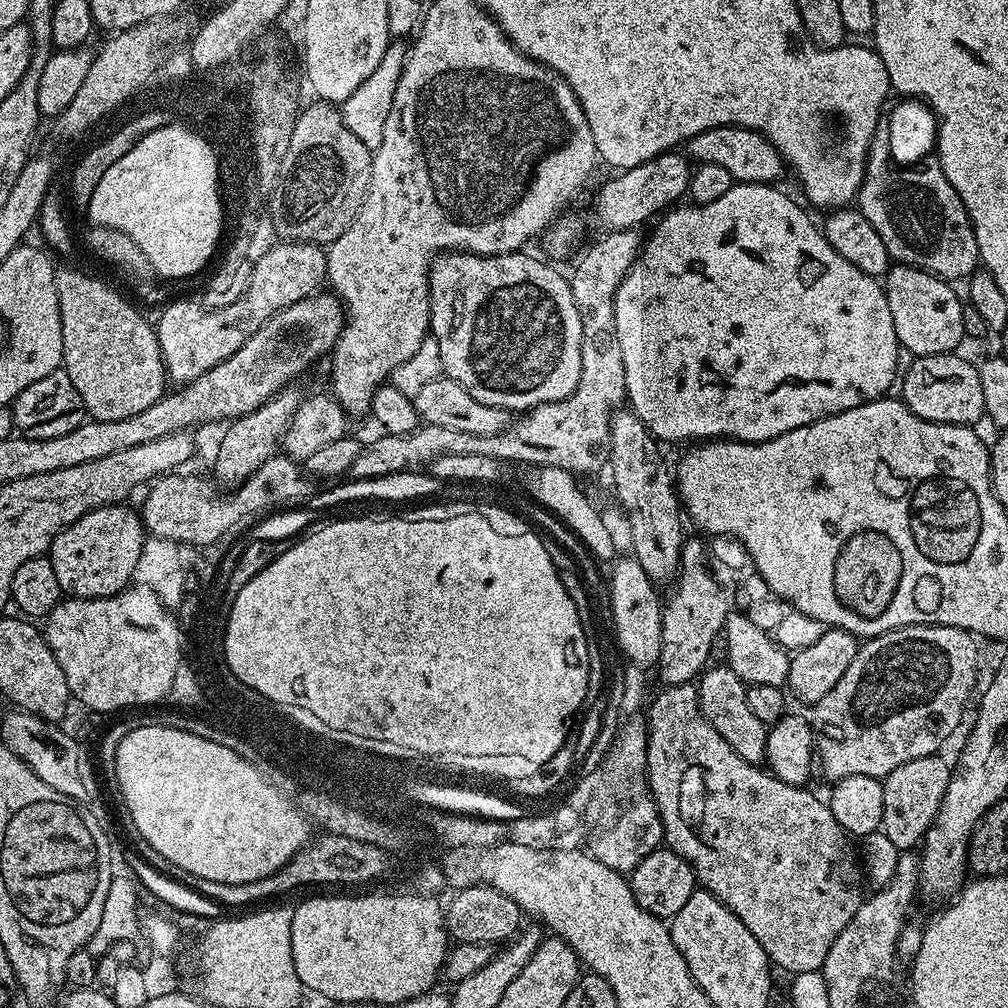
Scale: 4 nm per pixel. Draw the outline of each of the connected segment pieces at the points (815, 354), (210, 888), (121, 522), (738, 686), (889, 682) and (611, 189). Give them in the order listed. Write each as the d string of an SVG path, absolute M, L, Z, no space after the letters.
M736 182L730 190L726 190L726 194L722 194L722 198L714 202L680 207L684 206L665 211L655 221L656 229L643 241L640 255L627 278L620 284L613 300L616 333L623 352L622 364L626 370L626 398L630 404L632 402L631 411L656 440L669 440L676 444L679 440L707 442L723 438L757 444L790 430L798 430L827 416L845 412L868 400L879 400L892 383L897 383L902 349L894 330L894 318L890 315L890 302L884 293L883 283L875 276L862 274L862 270L858 270L854 262L842 258L842 254L838 254L838 250L834 250L834 246L826 242L817 221L815 224L786 193L779 192L772 184Z
M321 835L321 840L309 842L292 857L290 862L286 862L286 866L282 866L274 874L270 874L266 878L258 878L254 882L242 882L241 884L227 884L226 882L214 882L210 878L198 878L194 874L190 874L186 870L182 870L182 866L174 866L174 862L170 862L166 858L162 858L162 854L158 854L158 850L154 850L154 846L150 846L146 841L139 838L131 841L130 847L137 852L138 857L143 862L152 866L154 870L165 875L166 878L172 879L176 883L184 884L188 888L192 888L200 895L204 895L210 900L214 900L220 905L232 910L240 910L243 904L252 904L248 906L256 906L261 902L268 902L271 896L280 896L283 892L292 892L295 888L304 888L307 884L338 884L338 886L348 886L348 842L350 838L344 838L333 835Z
M123 503L104 504L101 508L90 510L52 539L50 559L65 597L93 600L114 596L133 583L146 529L141 517L124 507L128 506Z
M705 667L698 680L702 714L708 719L710 726L714 726L714 730L718 730L718 734L722 734L726 742L730 742L730 750L734 750L738 758L746 758L746 762L757 766L763 765L766 760L769 725L762 723L750 710L749 685L743 684L732 668L712 667Z
M911 624L905 628L895 628L889 632L883 632L881 636L874 636L865 639L857 647L854 654L854 662L846 666L846 674L838 678L838 686L826 694L817 704L811 705L810 723L817 733L820 732L826 739L818 744L818 772L828 779L828 782L835 782L842 778L850 778L850 774L866 774L877 778L885 778L898 766L903 763L913 762L914 759L923 756L934 756L941 751L940 747L952 736L952 731L960 724L960 719L964 716L964 707L968 704L968 699L972 696L972 691L976 688L976 644L977 637L972 633L964 631L963 628L951 628L945 624Z
M676 150L663 152L638 166L625 168L601 186L596 196L596 220L604 230L620 232L624 228L636 228L643 220L651 221L657 214L685 199L693 169L689 157L684 154L679 156L678 153Z

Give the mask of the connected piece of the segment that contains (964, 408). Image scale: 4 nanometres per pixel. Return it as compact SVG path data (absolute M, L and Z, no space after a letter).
M955 352L918 356L911 362L913 364L908 369L903 369L899 395L907 408L918 414L918 418L939 424L969 426L979 425L979 420L985 419L986 398L982 398L982 378L977 365L961 360Z

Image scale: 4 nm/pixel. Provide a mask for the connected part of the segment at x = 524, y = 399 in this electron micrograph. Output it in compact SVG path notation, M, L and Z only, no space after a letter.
M527 251L507 252L505 256L476 256L473 252L445 252L433 259L428 270L428 301L430 302L430 336L438 342L438 350L444 367L443 375L449 380L458 382L478 402L486 402L486 406L498 406L508 409L512 414L524 414L529 410L564 400L578 386L578 378L582 374L582 318L578 314L578 306L574 302L572 285L569 277L564 276L556 268L547 264L547 259L539 260L536 256L527 256Z

